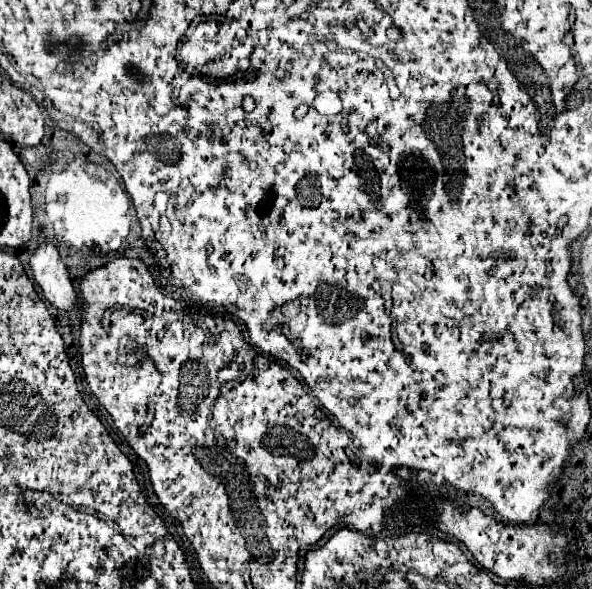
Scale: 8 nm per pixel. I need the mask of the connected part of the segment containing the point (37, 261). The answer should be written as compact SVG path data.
M43 240L29 258L33 278L43 290L45 298L59 310L71 310L77 304L77 294L69 280L67 268L59 258L57 248Z

